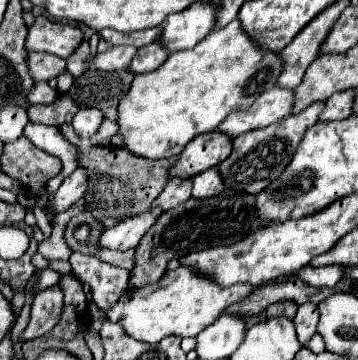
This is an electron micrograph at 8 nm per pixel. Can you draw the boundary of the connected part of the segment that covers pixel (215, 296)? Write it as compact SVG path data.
M180 265L174 271L166 271L166 275L154 283L140 289L128 289L118 303L108 311L108 319L116 321L124 327L124 331L144 343L158 343L166 335L180 335L180 337L196 337L202 329L212 325L230 305L244 301L250 293L260 287L254 285L230 285L220 287L214 285L196 269L188 265Z

